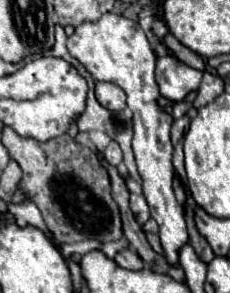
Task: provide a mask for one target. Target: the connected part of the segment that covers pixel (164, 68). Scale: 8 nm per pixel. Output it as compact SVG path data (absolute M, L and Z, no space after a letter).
M165 55L157 59L157 83L161 87L161 95L171 101L181 101L191 91L199 89L203 73L173 55Z

